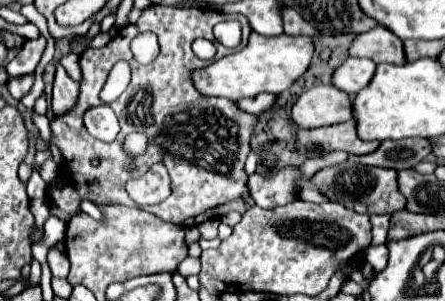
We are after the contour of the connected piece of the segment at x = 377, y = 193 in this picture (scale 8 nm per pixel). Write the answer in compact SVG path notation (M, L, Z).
M342 162L338 166L322 168L312 178L312 184L330 200L340 202L360 214L392 214L396 210L404 208L404 196L398 192L396 186L396 170L386 168L372 168L372 166L360 166L354 162Z

